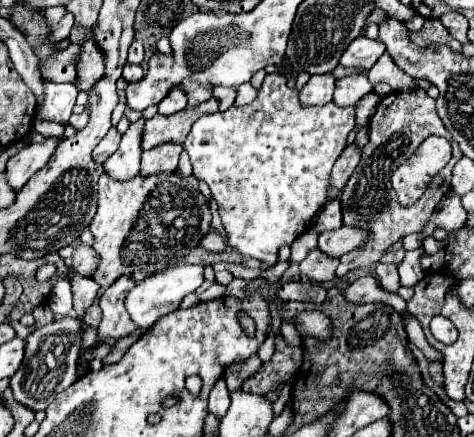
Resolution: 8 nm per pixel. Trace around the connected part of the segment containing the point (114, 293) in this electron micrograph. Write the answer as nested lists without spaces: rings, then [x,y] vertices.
[[[124,275],[120,277],[114,285],[110,285],[102,297],[100,297],[100,307],[102,307],[102,323],[98,325],[98,333],[113,339],[130,335],[136,325],[130,319],[126,307],[124,307],[124,295],[130,291],[134,281]]]

